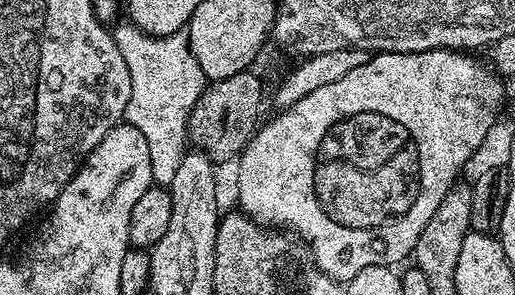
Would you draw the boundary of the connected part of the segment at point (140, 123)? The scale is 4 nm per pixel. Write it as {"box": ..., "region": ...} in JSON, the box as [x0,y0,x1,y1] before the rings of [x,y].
{"box":[112,24,207,187],"region":[[[118,24],[118,29],[112,30],[119,51],[123,51],[127,71],[131,71],[131,99],[127,103],[124,120],[142,132],[143,139],[147,139],[153,184],[168,187],[171,179],[175,179],[179,163],[183,163],[185,158],[189,116],[195,103],[199,103],[199,95],[203,95],[207,82],[184,32],[150,37],[136,25],[124,24]]]}

